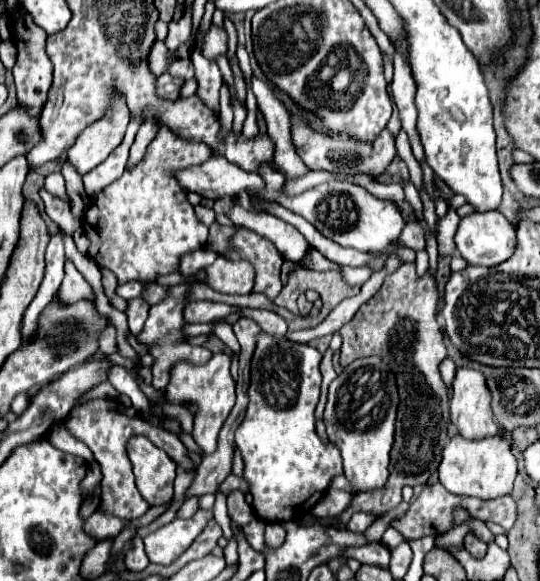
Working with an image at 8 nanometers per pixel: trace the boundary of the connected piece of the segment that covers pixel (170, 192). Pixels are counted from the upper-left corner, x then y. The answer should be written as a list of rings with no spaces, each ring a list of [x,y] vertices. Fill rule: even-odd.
[[[162,127],[138,165],[126,167],[120,179],[90,197],[84,225],[90,239],[88,257],[98,267],[112,271],[118,285],[126,281],[156,281],[160,275],[178,273],[180,259],[206,245],[208,227],[196,219],[194,207],[186,197],[188,191],[182,189],[174,173],[210,157],[212,151],[206,143],[182,139]]]

